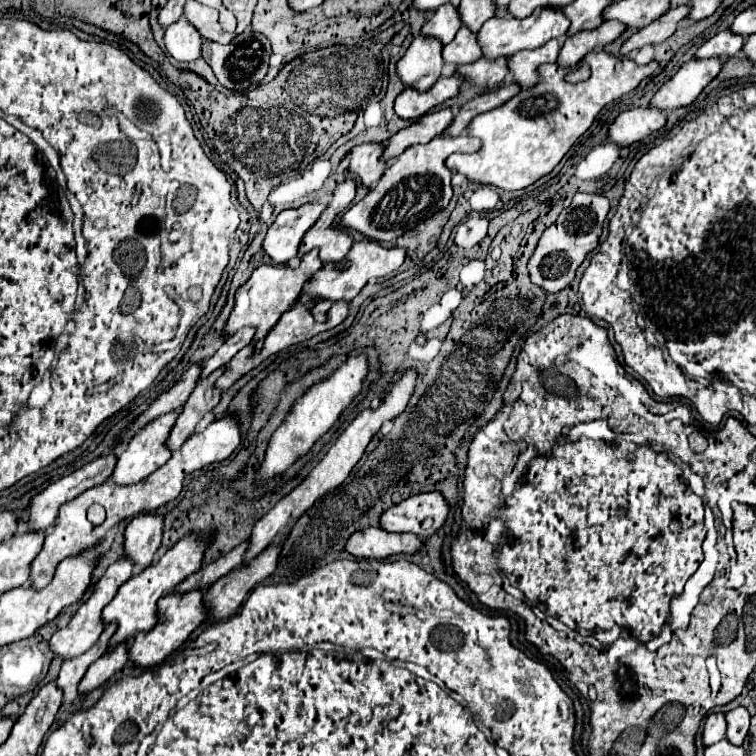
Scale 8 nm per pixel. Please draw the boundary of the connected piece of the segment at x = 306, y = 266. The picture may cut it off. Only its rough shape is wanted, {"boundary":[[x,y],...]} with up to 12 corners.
{"boundary":[[317,249],[297,269],[263,265],[235,295],[223,337],[265,333],[321,269]]}

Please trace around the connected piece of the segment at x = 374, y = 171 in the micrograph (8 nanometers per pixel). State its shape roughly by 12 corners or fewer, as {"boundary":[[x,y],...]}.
{"boundary":[[379,143],[355,145],[347,157],[347,171],[363,187],[379,181]]}

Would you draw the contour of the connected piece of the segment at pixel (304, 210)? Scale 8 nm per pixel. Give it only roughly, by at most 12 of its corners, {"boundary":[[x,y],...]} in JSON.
{"boundary":[[305,203],[277,215],[263,241],[273,263],[297,255],[323,203]]}

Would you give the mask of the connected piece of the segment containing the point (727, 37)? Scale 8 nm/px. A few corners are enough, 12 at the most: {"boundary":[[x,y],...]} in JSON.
{"boundary":[[731,31],[705,41],[695,59],[733,57],[745,39]]}

